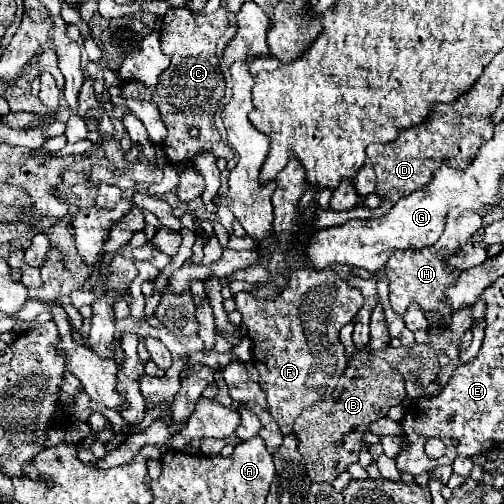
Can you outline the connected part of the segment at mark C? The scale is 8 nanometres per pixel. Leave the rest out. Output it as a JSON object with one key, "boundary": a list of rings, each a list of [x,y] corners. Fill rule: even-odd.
{"boundary":[[[171,8],[163,16],[161,26],[161,50],[171,58],[171,66],[161,74],[159,84],[155,88],[143,88],[141,82],[123,82],[121,96],[123,98],[141,98],[159,106],[161,120],[167,128],[167,138],[163,140],[163,150],[169,162],[191,162],[197,154],[211,152],[215,158],[233,158],[233,148],[221,138],[215,126],[215,112],[219,110],[219,102],[229,101],[233,94],[233,81],[227,64],[223,63],[223,50],[231,36],[231,12],[219,8],[215,14],[199,14],[187,8]],[[163,82],[175,84],[169,86],[169,98],[159,90]],[[195,126],[201,130],[199,138],[189,136],[189,128]]]}

